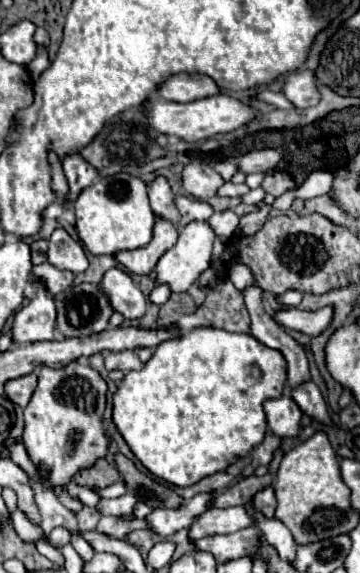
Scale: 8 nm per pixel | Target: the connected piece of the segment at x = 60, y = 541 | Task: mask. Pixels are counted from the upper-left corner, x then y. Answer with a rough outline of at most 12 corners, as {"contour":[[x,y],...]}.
{"contour":[[63,527],[54,528],[50,540],[57,548],[69,543],[71,534]]}

